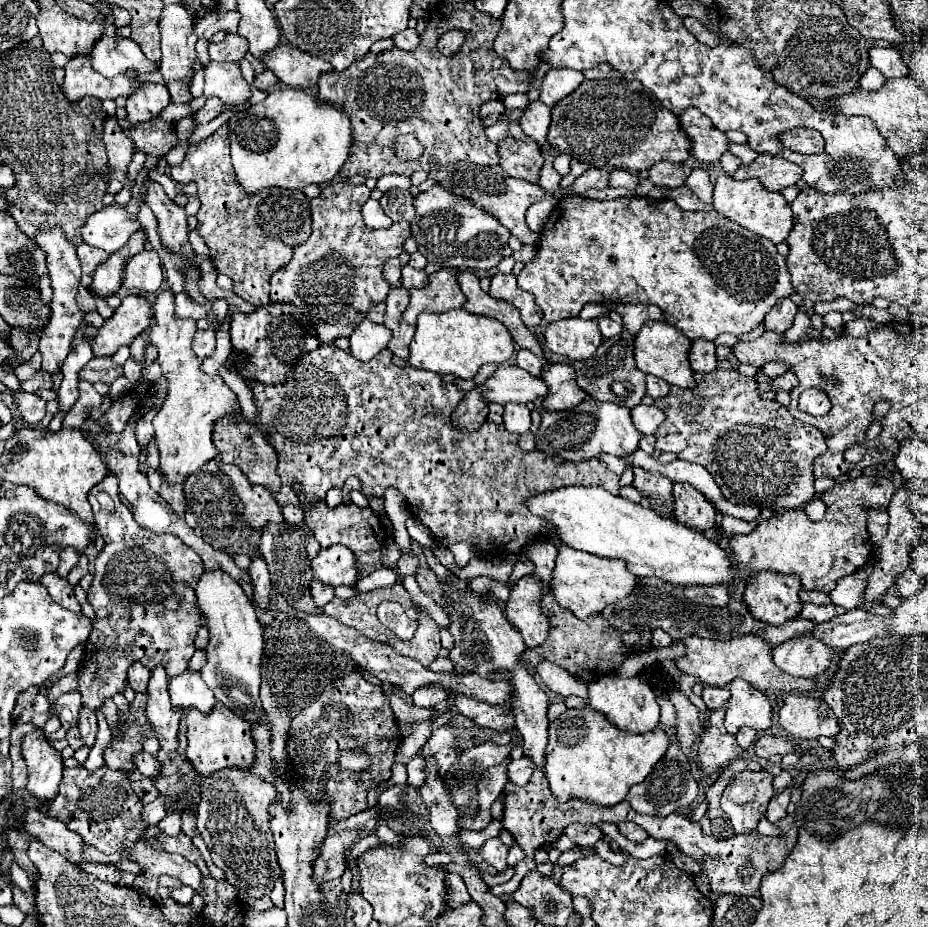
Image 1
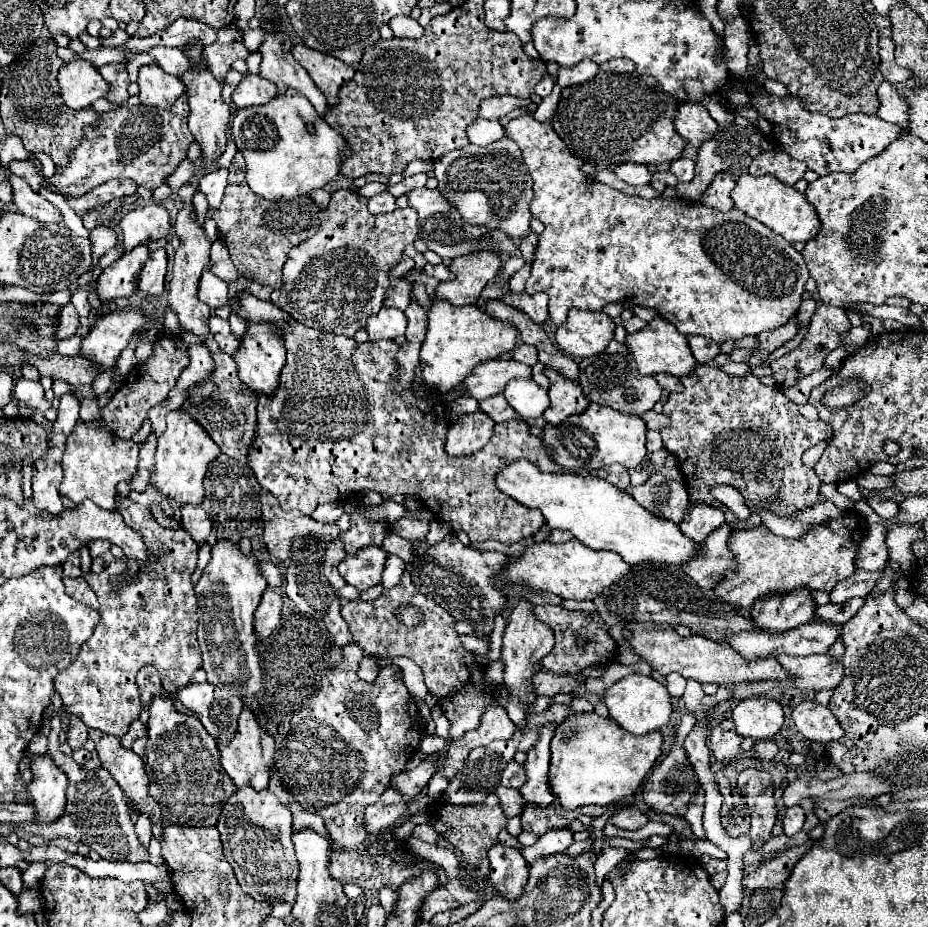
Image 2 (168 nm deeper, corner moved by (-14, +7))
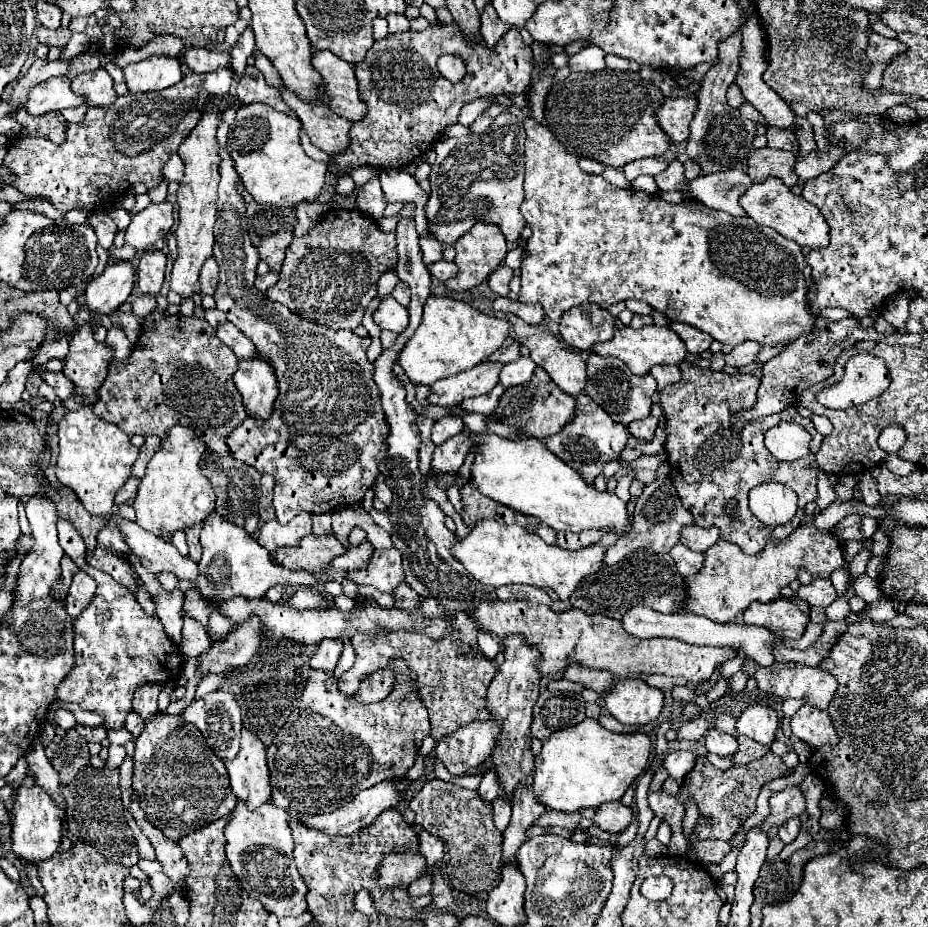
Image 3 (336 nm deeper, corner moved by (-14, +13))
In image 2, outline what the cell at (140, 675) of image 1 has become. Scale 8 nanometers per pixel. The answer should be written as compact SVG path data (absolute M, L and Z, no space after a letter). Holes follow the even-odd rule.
M146 665L146 667L140 669L138 679L136 679L136 685L140 689L140 705L142 707L148 707L150 701L156 695L162 695L164 693L162 683L160 683L160 677L158 677L158 673L156 673L156 669L152 665Z

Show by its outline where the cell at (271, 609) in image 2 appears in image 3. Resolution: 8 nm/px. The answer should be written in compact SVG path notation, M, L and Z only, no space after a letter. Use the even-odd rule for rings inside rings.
M246 619L242 627L236 627L224 643L214 643L200 659L200 673L222 673L246 665L262 643L262 623L258 619Z

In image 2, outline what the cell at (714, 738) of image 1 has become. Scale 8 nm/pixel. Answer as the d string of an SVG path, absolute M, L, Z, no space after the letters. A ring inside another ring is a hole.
M726 719L710 729L708 747L718 761L728 761L738 757L742 753L740 743L742 743L742 737L736 733L732 719Z

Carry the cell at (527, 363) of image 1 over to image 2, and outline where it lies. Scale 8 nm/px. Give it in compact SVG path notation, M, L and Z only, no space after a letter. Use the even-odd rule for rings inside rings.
M522 343L520 347L516 347L516 349L512 351L512 359L514 359L514 361L520 361L520 363L526 363L526 365L532 367L532 365L538 361L538 353L536 353L536 349L534 349L532 345Z

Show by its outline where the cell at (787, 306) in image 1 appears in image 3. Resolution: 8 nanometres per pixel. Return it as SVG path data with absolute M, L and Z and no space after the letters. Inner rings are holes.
M742 343L742 345L734 347L734 349L726 355L726 365L732 365L732 367L744 367L744 365L756 361L760 349L762 349L760 343Z

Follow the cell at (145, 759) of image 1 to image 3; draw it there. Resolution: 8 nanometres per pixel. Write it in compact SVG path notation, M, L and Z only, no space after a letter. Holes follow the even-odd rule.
M116 729L116 731L108 731L108 741L112 745L124 745L128 741L134 741L134 735L128 729Z

